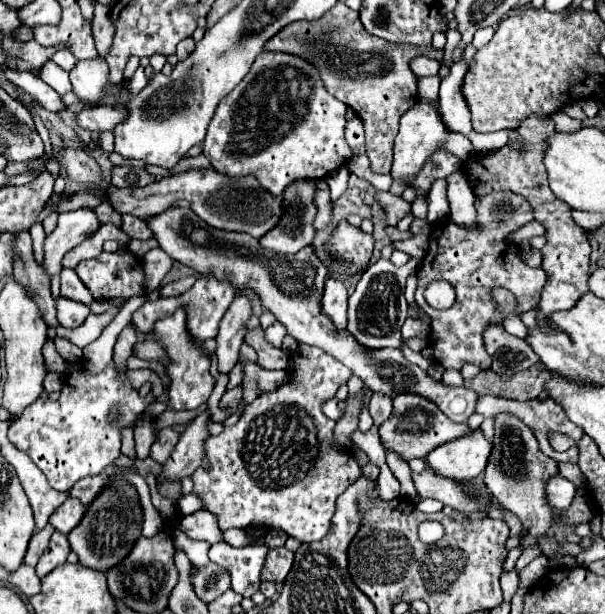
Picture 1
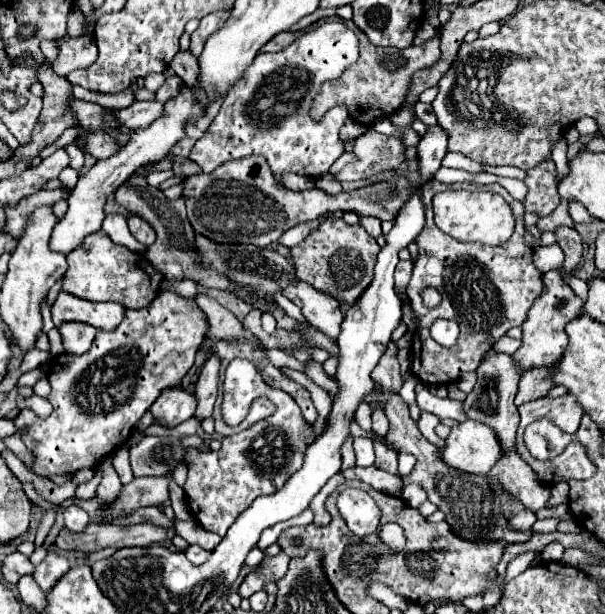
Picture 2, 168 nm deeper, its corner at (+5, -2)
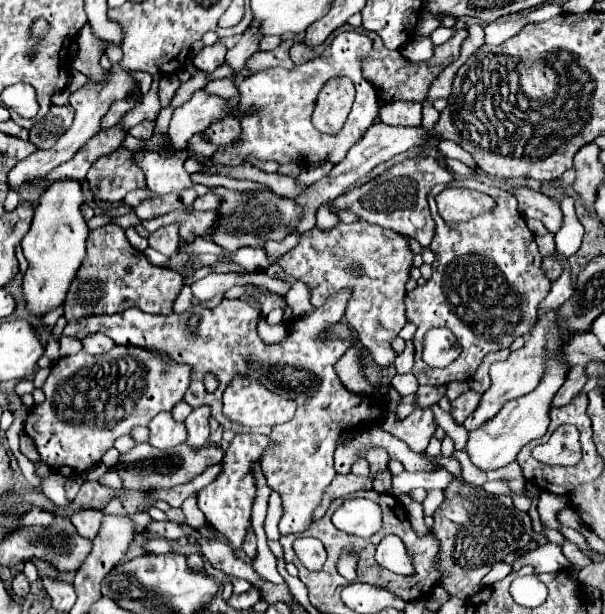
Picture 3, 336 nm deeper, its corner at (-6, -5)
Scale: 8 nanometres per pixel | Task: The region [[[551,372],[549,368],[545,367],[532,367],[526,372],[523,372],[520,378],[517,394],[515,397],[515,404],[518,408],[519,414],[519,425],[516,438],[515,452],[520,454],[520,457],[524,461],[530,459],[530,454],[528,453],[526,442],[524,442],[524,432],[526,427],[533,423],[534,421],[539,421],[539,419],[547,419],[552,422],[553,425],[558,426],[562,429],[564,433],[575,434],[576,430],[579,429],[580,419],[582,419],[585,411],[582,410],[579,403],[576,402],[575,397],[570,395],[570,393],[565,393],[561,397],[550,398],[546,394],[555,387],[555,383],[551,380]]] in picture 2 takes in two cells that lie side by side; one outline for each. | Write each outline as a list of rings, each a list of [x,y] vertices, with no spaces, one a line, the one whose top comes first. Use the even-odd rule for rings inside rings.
[[[532,367],[523,372],[515,397],[516,406],[544,398],[550,389],[555,387],[551,375],[549,368],[545,367]]]
[[[565,393],[561,397],[535,399],[523,405],[517,406],[519,414],[519,425],[516,438],[515,452],[520,454],[524,461],[530,459],[526,442],[524,442],[524,432],[526,427],[539,419],[547,419],[553,425],[558,426],[564,433],[575,434],[579,429],[580,419],[585,411],[582,410],[575,397],[570,393]]]

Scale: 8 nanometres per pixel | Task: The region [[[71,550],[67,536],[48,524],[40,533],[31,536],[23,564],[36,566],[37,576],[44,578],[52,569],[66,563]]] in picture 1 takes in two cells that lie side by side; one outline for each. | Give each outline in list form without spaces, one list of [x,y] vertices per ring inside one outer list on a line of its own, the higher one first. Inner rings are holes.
[[[51,524],[45,526],[40,533],[33,534],[27,546],[23,564],[36,566],[43,552],[47,550],[49,540],[55,529]]]
[[[54,531],[49,540],[47,550],[43,552],[36,565],[36,573],[40,578],[44,578],[51,573],[52,569],[59,567],[67,561],[67,555],[71,551],[66,535]]]

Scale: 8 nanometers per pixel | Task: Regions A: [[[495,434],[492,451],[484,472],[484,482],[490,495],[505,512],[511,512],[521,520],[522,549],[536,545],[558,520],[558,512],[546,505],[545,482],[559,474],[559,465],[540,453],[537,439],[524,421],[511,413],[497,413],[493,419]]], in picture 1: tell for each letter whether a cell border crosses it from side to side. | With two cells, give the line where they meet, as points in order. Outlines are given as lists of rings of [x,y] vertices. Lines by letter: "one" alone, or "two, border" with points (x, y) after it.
A: one

